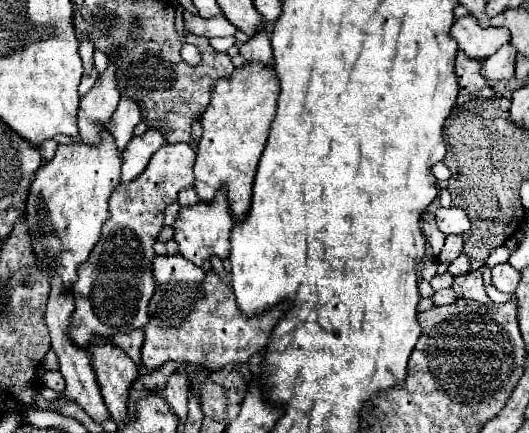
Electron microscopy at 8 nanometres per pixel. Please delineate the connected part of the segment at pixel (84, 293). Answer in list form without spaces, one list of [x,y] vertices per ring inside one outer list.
[[[164,144],[154,152],[150,164],[140,174],[140,178],[132,180],[128,186],[116,186],[108,202],[108,220],[102,226],[102,236],[90,258],[80,264],[78,280],[72,286],[76,310],[72,314],[72,338],[76,338],[78,346],[88,346],[94,338],[112,338],[122,332],[132,332],[142,328],[148,322],[148,302],[156,290],[156,280],[152,272],[154,262],[154,240],[162,230],[164,208],[178,200],[178,192],[194,184],[194,150],[188,144]]]

